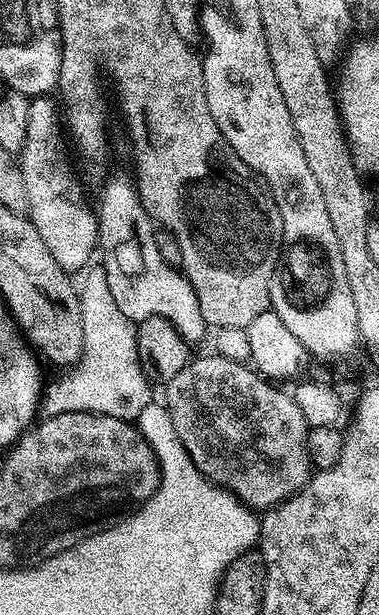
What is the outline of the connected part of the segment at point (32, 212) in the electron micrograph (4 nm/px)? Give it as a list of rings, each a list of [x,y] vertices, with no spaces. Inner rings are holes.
[[[51,96],[32,97],[23,153],[17,158],[27,193],[25,210],[37,232],[41,232],[41,240],[45,240],[49,252],[53,252],[53,260],[57,260],[63,270],[76,272],[94,254],[96,257],[99,219],[92,203],[90,206],[83,195],[83,186],[71,167],[66,145],[68,146],[65,141],[65,126],[61,121],[61,110],[56,99]]]

